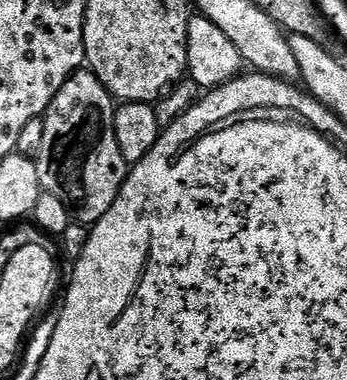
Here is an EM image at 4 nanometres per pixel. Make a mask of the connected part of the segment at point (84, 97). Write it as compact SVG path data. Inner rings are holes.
M81 68L71 74L62 84L62 88L54 96L42 117L44 131L42 132L42 148L35 158L38 168L38 180L43 193L58 196L62 204L66 204L69 215L75 221L94 224L110 212L114 200L119 196L122 184L128 178L130 164L122 156L122 148L118 148L118 140L114 136L114 116L116 115L117 99L104 87L102 80L87 68Z

